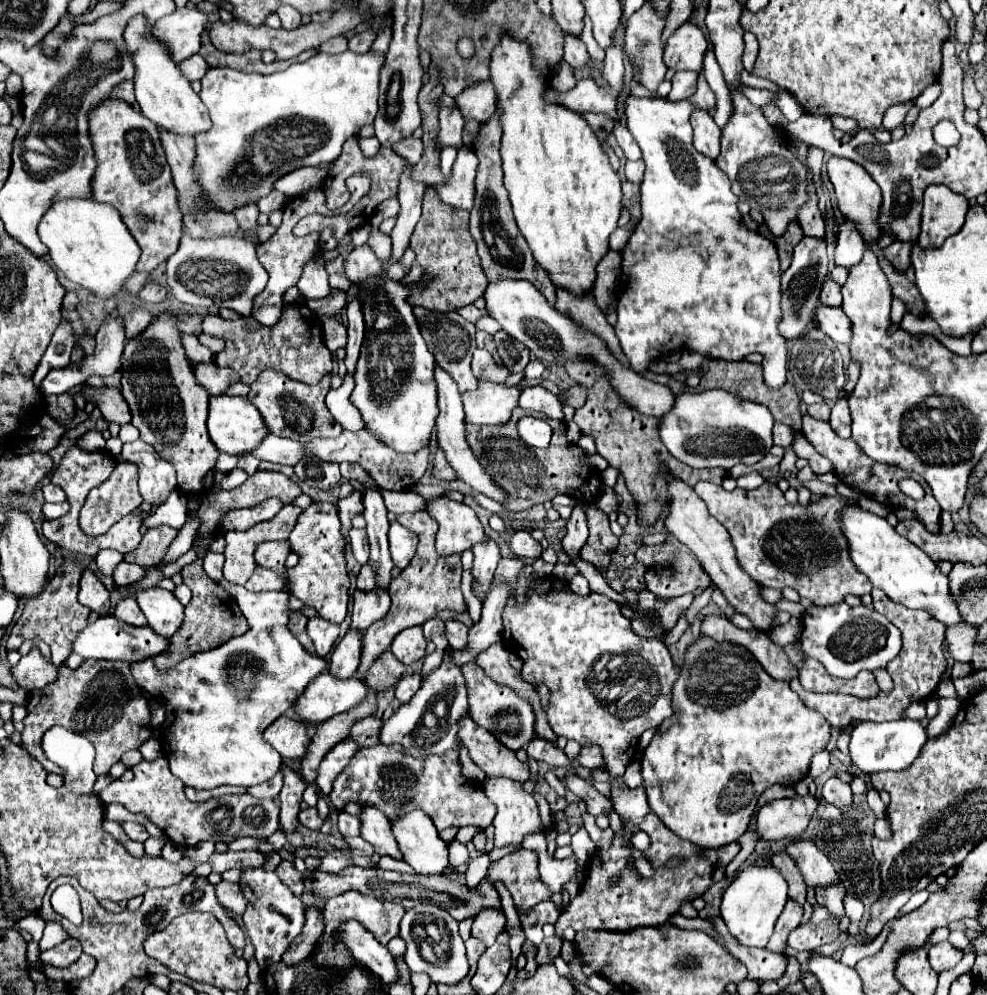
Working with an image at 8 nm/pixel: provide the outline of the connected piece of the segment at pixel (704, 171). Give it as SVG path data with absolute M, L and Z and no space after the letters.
M701 68L699 72L699 88L697 92L687 98L687 100L679 100L679 102L671 102L671 100L665 100L665 98L635 98L635 96L627 96L625 98L625 104L623 104L623 110L627 114L627 126L629 126L629 132L633 134L633 138L637 140L641 152L643 152L643 160L645 160L645 178L641 182L641 210L643 210L643 218L641 222L637 224L635 232L631 234L625 250L623 250L623 266L621 266L621 272L623 272L623 284L621 284L621 292L619 292L619 308L617 308L617 324L615 324L615 334L621 342L621 348L625 352L625 356L629 358L631 362L631 368L635 372L643 372L647 370L647 366L657 358L657 354L665 356L673 350L691 350L691 352L697 352L701 356L707 356L707 358L713 358L713 360L727 360L727 362L739 362L739 360L745 360L745 356L749 354L763 354L763 362L761 363L763 368L763 376L765 384L770 388L779 388L786 383L787 372L787 342L783 340L783 336L779 336L779 316L781 316L781 270L779 270L779 256L775 252L775 244L759 234L759 232L753 232L745 226L743 218L741 218L741 212L737 208L737 196L731 192L731 180L719 172L717 164L699 154L695 148L693 148L693 128L689 124L689 118L691 118L691 112L695 108L705 108L705 110L711 110L715 108L715 94L713 90L709 88L707 80L705 80L705 72Z

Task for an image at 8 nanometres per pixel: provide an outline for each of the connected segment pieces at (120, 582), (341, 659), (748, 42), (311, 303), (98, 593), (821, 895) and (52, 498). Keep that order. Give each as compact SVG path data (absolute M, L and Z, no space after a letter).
M121 562L115 572L113 572L113 580L117 586L129 586L139 582L145 576L145 568L139 564L129 564L129 562Z
M349 630L331 654L331 664L329 664L331 676L339 676L339 680L355 676L359 668L359 658L361 658L361 634Z
M745 32L743 36L745 40L745 50L743 50L743 68L747 72L751 72L753 64L755 64L755 58L757 58L757 38L751 34L751 32Z
M333 290L327 298L323 298L323 300L307 300L307 306L313 310L313 312L317 312L319 316L321 314L339 314L341 312L341 308L345 306L345 292L341 292L341 290Z
M91 568L83 570L81 584L79 584L79 602L89 606L91 610L99 612L101 616L105 616L109 610L109 590L95 576L95 572Z
M833 884L833 886L827 886L827 888L817 888L815 898L817 898L817 902L821 906L827 906L831 916L835 916L835 918L845 916L845 910L843 910L845 888L843 888L843 884Z
M55 484L43 486L43 496L47 502L65 502L65 492Z

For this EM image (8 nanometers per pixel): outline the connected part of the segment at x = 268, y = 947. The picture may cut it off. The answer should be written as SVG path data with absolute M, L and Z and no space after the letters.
M249 868L243 870L239 884L245 898L249 900L247 910L243 914L243 922L255 946L257 964L261 970L265 970L267 966L279 962L287 946L293 942L293 938L301 934L301 928L305 924L305 910L301 898L293 896L289 888L277 878L275 872L267 872L263 868Z

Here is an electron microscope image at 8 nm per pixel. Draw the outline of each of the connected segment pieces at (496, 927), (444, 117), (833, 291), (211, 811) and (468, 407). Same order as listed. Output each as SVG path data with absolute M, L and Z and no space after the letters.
M483 910L479 916L473 920L473 936L479 938L485 946L495 944L497 934L503 932L505 926L505 916L499 910Z
M443 106L439 112L439 136L437 142L439 146L455 146L461 148L463 140L461 140L461 132L463 132L463 116L459 114L459 110L455 106Z
M831 278L825 280L823 290L821 290L821 304L827 306L841 306L841 286L833 282Z
M161 756L153 762L139 762L133 766L135 778L131 782L113 780L107 788L99 792L99 798L123 804L133 814L145 814L155 826L159 826L177 846L199 844L203 840L229 844L235 838L269 838L279 830L279 806L273 800L259 800L249 794L221 796L207 802L191 802L183 792L183 782L171 774L167 758Z
M479 380L475 390L469 390L463 396L463 406L469 424L507 424L513 410L517 408L521 386L507 386L489 380Z

